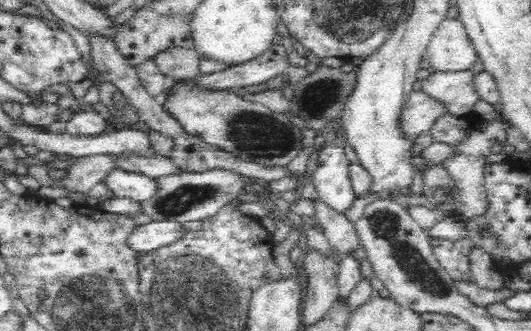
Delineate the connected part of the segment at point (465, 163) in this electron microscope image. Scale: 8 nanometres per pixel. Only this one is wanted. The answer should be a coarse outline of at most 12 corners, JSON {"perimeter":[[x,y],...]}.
{"perimeter":[[446,112],[429,133],[453,154],[442,166],[463,219],[486,211],[486,157],[508,144],[503,118],[456,127]]}

